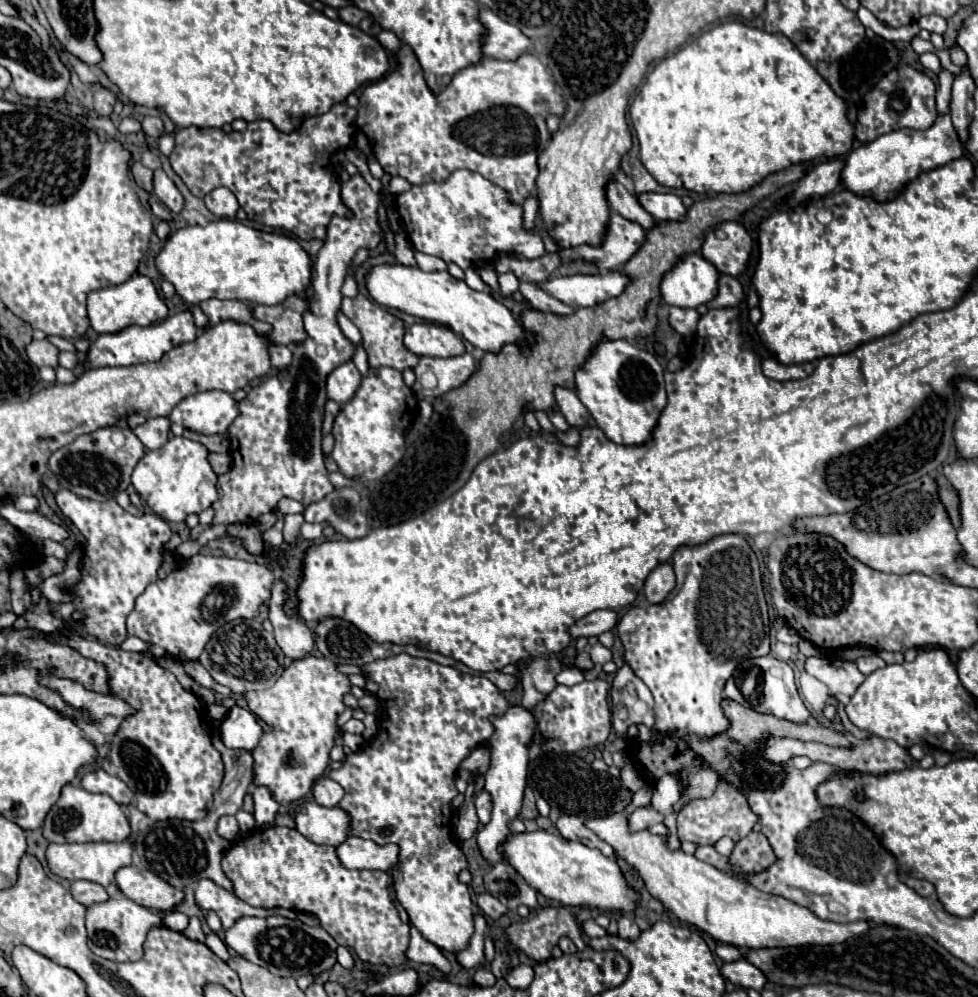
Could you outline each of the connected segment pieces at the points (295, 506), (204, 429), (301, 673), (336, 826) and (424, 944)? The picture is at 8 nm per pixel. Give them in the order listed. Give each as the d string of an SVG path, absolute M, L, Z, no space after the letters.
M284 498L278 506L278 510L286 516L286 514L302 514L304 512L304 504L296 502L296 500L290 500L290 498Z
M208 390L184 398L168 418L200 434L226 434L236 416L238 404L228 392Z
M306 656L306 658L300 658L300 660L294 660L284 670L284 674L278 678L278 682L272 688L244 694L244 698L248 702L248 710L272 728L272 734L264 734L260 738L260 744L252 752L252 758L254 758L254 766L252 766L254 786L268 788L268 792L272 794L272 798L276 798L278 804L290 804L290 802L296 802L296 800L300 800L308 794L308 790L314 786L314 782L318 778L324 776L324 772L330 764L330 750L334 746L336 732L338 732L336 718L344 710L342 696L346 692L350 692L348 676L340 674L336 670L336 664L332 664L326 658Z
M304 802L296 810L296 830L316 844L340 846L350 834L350 816L342 808Z
M410 926L410 946L408 946L406 956L412 962L432 964L438 970L442 970L444 974L450 972L450 962L446 960L446 956L442 954L442 950L436 948L434 944L430 944L426 938L422 938L422 934L414 926Z

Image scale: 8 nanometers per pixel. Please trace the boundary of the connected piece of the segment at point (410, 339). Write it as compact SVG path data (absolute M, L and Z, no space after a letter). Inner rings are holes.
M432 322L412 324L404 334L404 346L416 356L450 358L466 352L460 336L456 336L448 326Z

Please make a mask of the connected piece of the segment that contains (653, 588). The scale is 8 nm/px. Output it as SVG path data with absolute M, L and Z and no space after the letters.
M664 562L660 566L656 566L656 570L652 570L652 574L648 574L646 582L644 582L644 594L646 600L650 604L658 604L662 602L670 590L676 586L676 578L674 578L674 568L670 562Z

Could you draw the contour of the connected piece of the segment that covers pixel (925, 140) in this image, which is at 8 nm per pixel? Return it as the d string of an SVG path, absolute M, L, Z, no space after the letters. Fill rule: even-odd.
M940 114L928 130L894 130L852 150L844 160L840 180L842 186L854 194L876 198L876 202L888 202L888 198L896 198L896 194L900 194L900 190L904 190L912 178L918 178L922 172L940 168L960 156L962 144L952 126L952 120L948 114Z

